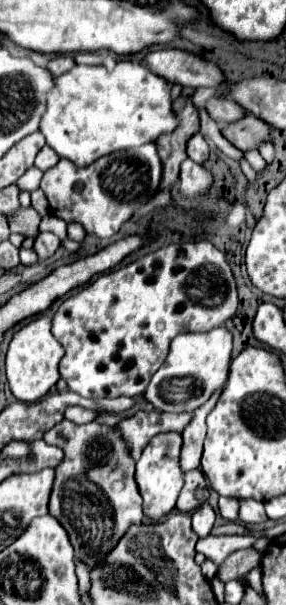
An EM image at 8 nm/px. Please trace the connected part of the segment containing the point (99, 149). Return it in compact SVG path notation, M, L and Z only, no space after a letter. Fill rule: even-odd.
M129 60L117 62L111 70L105 66L75 66L67 74L55 78L55 88L47 94L47 112L41 118L41 132L47 144L77 166L89 166L97 158L155 142L161 134L171 134L177 128L177 112L171 102L171 88L165 78L153 74L145 66L133 66Z

